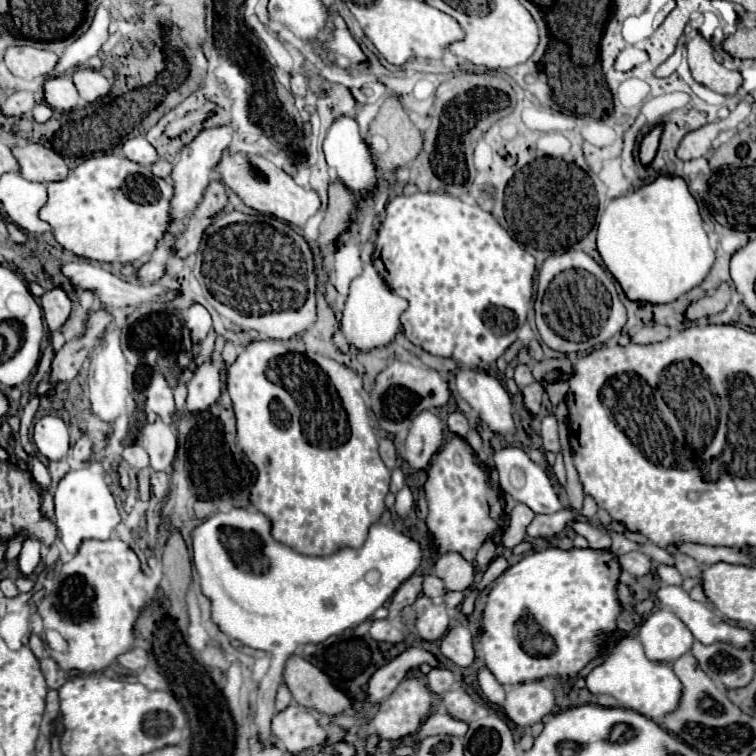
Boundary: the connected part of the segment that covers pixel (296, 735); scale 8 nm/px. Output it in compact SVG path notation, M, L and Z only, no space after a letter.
M290 704L272 718L272 736L292 754L320 746L326 734L318 714L298 704Z

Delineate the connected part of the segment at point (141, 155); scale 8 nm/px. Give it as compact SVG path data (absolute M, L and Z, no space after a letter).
M136 136L132 140L126 140L122 144L122 152L126 158L130 158L132 162L138 162L142 166L152 166L158 160L158 152L144 136Z

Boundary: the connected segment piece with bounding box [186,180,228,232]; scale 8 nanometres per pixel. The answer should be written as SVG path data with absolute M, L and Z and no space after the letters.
M220 180L210 182L210 186L208 186L208 190L204 194L204 200L194 210L194 214L188 218L188 228L186 230L206 232L206 228L212 224L212 220L216 220L216 216L224 210L226 202L228 202L226 186L220 184Z

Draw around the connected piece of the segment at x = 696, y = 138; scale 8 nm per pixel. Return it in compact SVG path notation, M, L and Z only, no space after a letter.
M706 124L702 128L698 128L698 130L688 132L682 138L682 142L680 142L678 150L676 150L676 156L680 160L684 160L684 162L706 156L710 152L712 140L718 136L718 132L720 132L720 124Z

